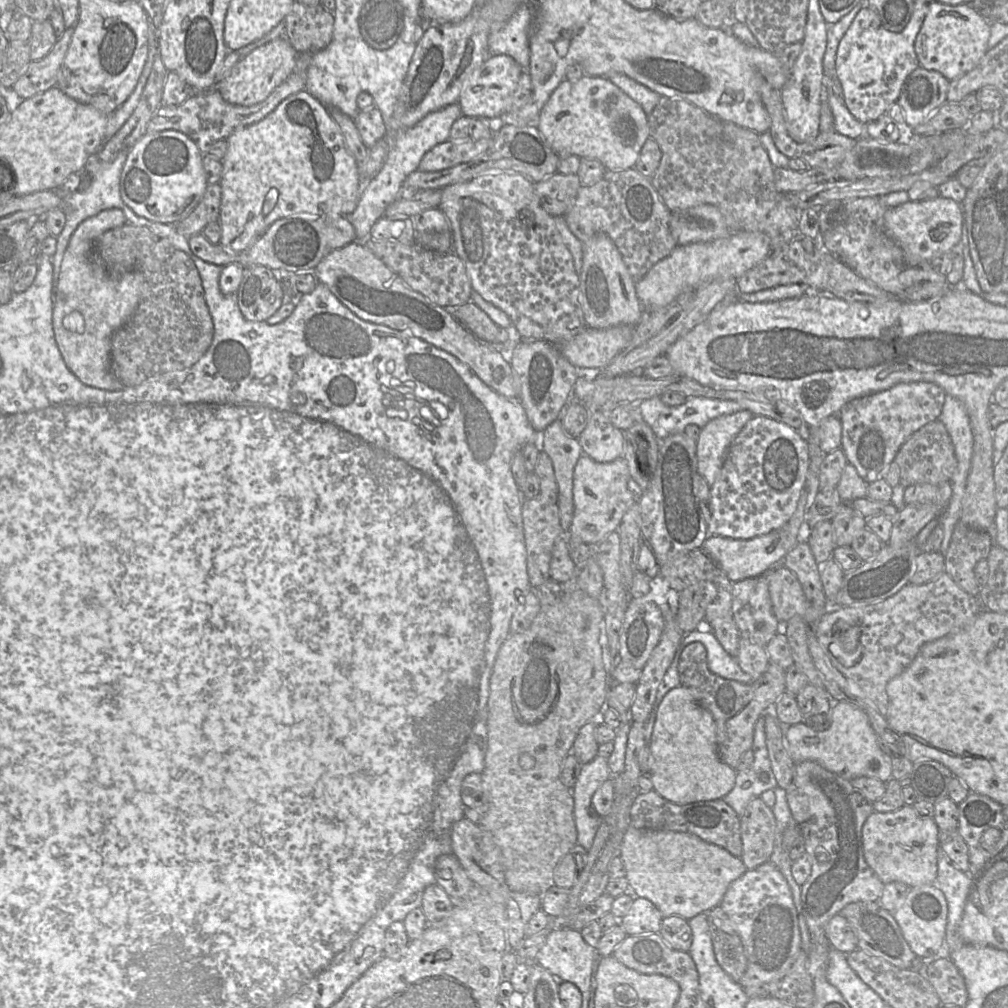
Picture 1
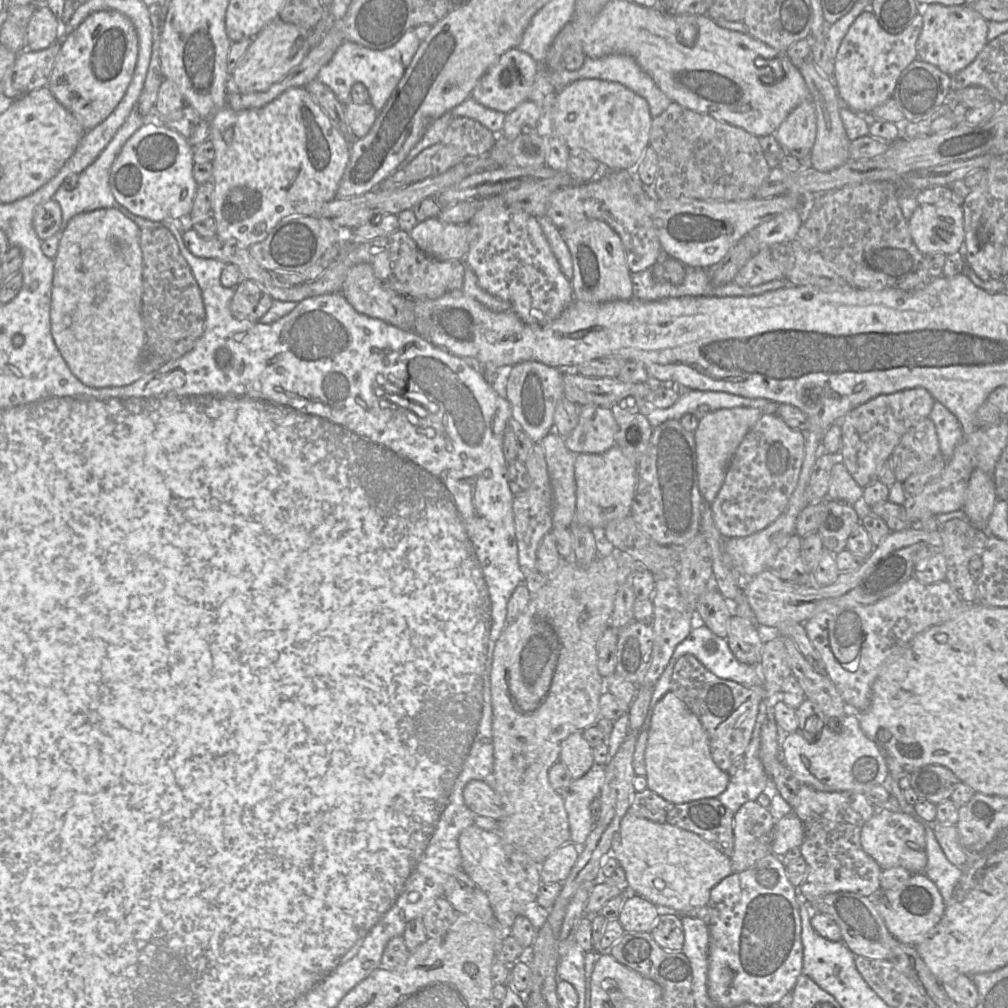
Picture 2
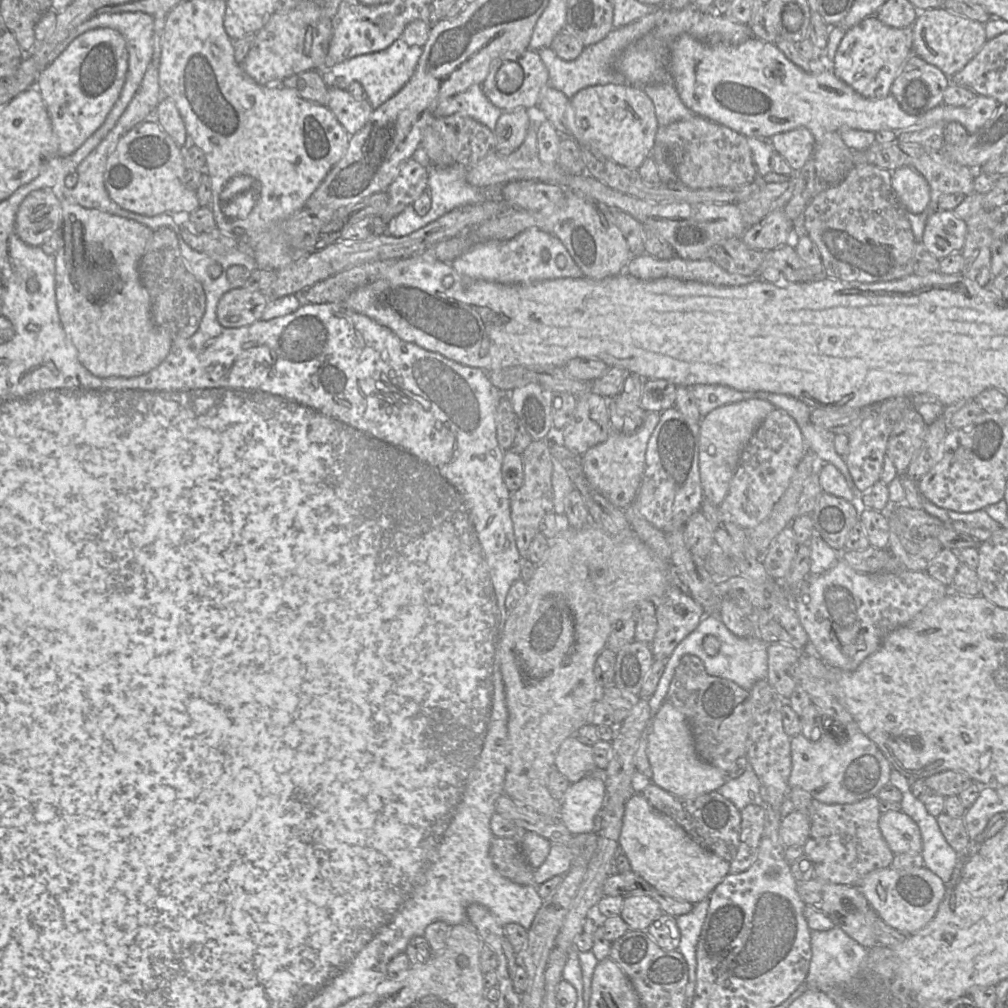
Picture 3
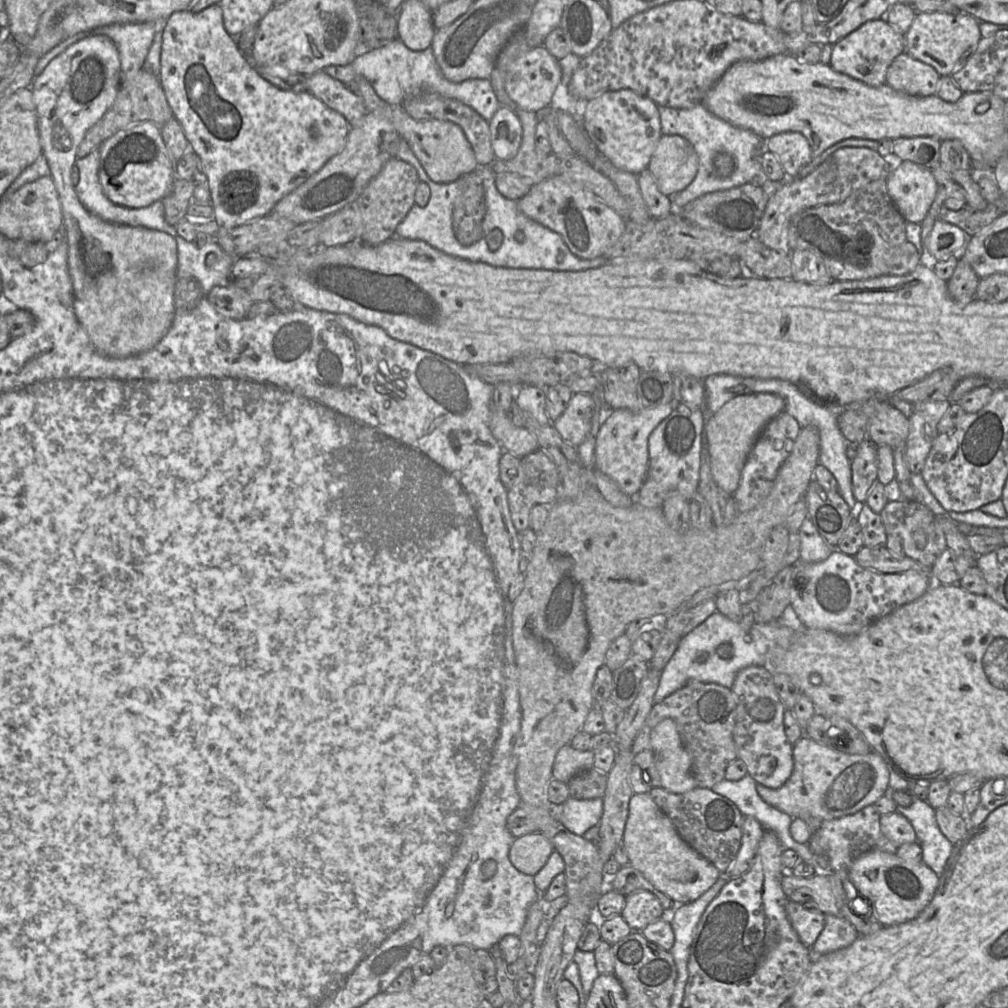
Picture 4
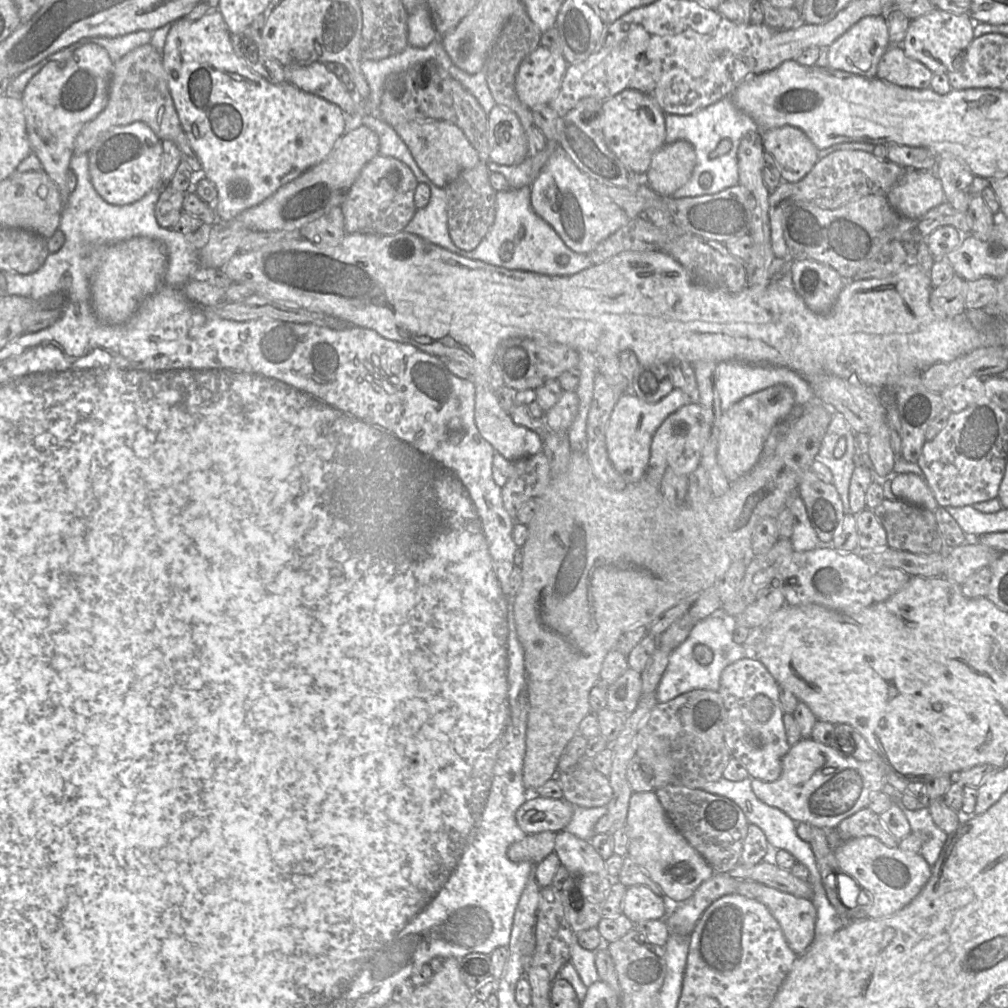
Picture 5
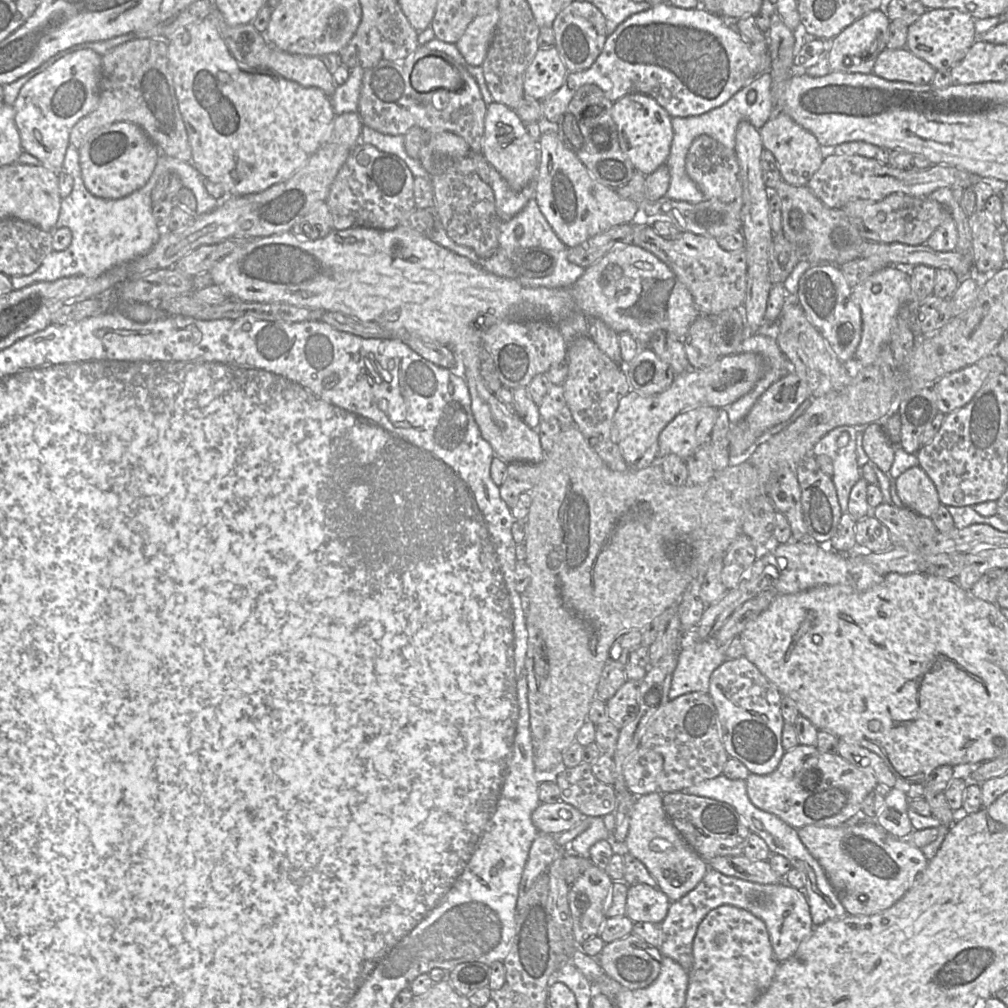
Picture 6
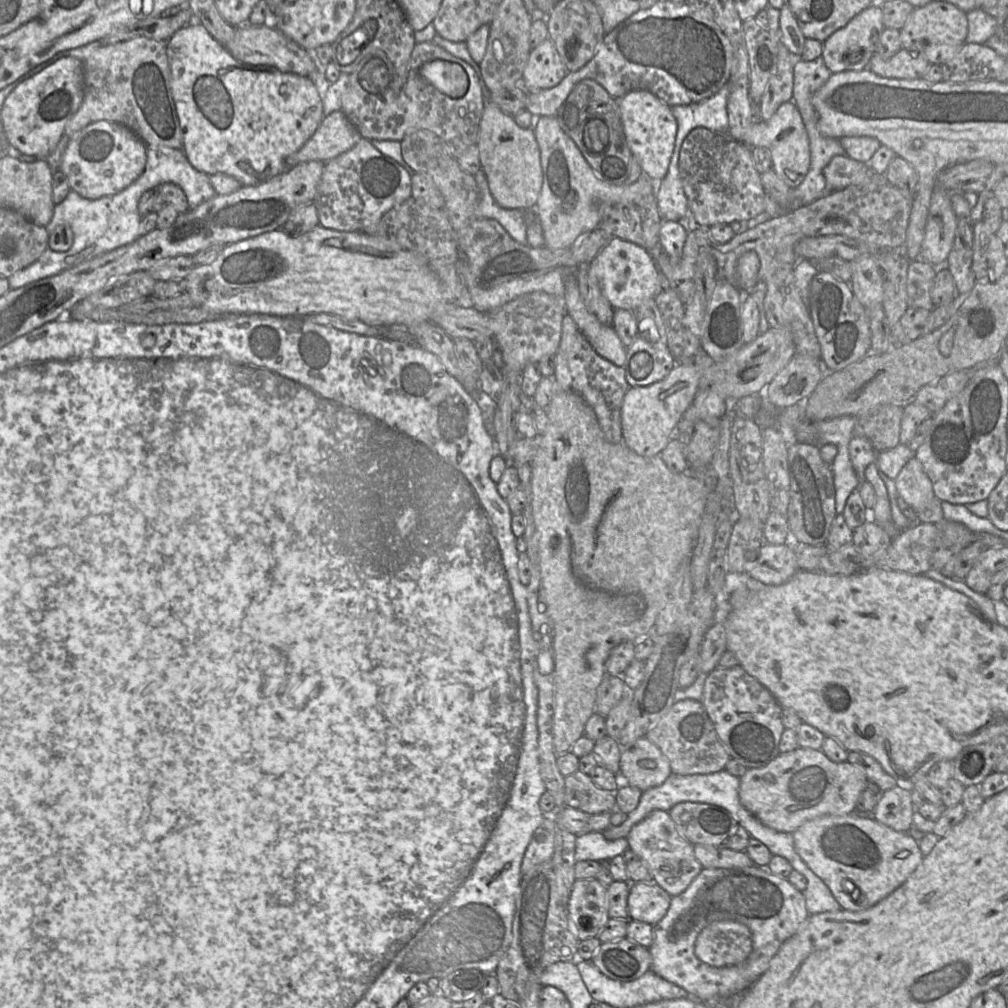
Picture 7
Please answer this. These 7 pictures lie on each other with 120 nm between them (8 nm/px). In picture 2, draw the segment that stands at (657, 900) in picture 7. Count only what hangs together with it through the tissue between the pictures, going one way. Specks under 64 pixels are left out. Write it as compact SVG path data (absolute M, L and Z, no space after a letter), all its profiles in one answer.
M632 892L626 894L618 917L626 932L650 932L659 918L656 905Z

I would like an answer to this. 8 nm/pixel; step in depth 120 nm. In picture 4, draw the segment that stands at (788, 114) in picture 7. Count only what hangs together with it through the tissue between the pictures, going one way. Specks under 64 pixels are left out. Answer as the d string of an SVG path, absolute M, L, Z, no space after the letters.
M781 132L764 140L765 151L771 151L778 157L786 177L795 177L812 160L809 141L800 132Z

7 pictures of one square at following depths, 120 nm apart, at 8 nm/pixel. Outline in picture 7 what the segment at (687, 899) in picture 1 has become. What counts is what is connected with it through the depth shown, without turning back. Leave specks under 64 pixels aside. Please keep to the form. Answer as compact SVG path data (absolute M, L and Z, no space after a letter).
M652 811L631 828L626 839L629 849L643 861L653 880L672 897L684 892L703 869L695 857L694 846L679 833L666 811Z

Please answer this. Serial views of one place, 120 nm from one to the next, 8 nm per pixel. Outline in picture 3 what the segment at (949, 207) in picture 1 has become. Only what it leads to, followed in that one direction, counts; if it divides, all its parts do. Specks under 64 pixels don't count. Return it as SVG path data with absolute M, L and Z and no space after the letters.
M938 210L926 220L922 244L941 260L955 252L961 252L966 234L966 222L957 218L953 210Z

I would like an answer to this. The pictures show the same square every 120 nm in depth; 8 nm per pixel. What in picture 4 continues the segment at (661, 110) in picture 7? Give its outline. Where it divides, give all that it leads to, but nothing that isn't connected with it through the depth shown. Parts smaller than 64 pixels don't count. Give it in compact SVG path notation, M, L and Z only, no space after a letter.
M628 88L607 91L588 100L581 125L600 153L620 170L635 175L648 168L656 144L662 136L657 104Z

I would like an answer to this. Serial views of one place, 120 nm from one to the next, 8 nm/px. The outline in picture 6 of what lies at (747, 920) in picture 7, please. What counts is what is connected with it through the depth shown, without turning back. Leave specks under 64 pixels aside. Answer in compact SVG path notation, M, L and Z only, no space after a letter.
M709 868L704 878L693 890L681 899L671 902L668 913L660 924L663 942L659 950L663 957L675 960L689 972L693 965L692 944L697 928L711 910L722 905L731 905L746 910L764 922L774 956L779 964L796 952L814 928L804 891L793 888L785 881L777 884L759 884L726 876Z

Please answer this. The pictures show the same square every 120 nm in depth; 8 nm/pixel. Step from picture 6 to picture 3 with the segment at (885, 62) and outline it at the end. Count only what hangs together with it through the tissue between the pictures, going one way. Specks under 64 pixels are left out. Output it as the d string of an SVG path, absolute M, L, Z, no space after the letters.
M912 54L894 80L890 94L909 115L921 116L943 103L950 78L936 66Z

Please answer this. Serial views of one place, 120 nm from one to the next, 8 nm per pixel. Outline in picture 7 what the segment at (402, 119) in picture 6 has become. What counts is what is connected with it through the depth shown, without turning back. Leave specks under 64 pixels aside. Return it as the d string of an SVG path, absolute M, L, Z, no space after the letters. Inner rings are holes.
M432 41L416 43L411 54L407 82L396 92L393 88L395 71L392 62L385 52L377 48L369 48L355 69L349 74L349 83L341 98L341 110L363 138L369 140L394 140L401 142L405 134L414 129L426 129L436 134L441 140L449 143L459 138L467 144L477 144L480 124L485 107L485 100L477 73L467 62L458 58ZM432 60L445 60L462 66L469 78L467 93L461 98L451 98L427 83L420 75L422 65Z

